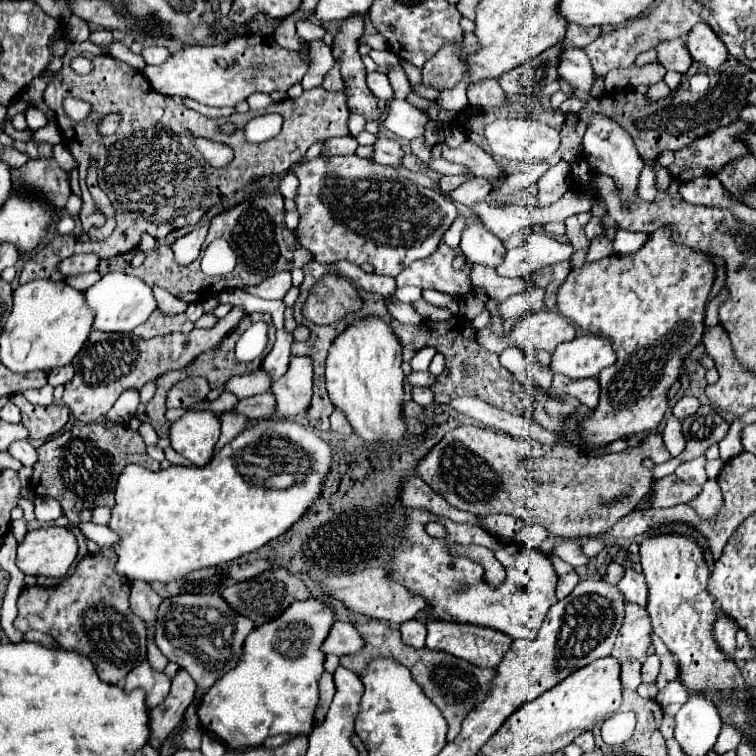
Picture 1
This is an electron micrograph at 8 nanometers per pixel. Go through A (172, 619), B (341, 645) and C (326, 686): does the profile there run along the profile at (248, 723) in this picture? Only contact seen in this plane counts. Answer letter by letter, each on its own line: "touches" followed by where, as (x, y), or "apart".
A: touches (234, 666)
B: touches (325, 640)
C: touches (318, 698)

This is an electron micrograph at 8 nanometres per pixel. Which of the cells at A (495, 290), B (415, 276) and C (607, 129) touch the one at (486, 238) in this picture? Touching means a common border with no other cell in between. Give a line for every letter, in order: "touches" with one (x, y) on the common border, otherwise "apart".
A: touches (485, 266)
B: touches (468, 259)
C: apart

